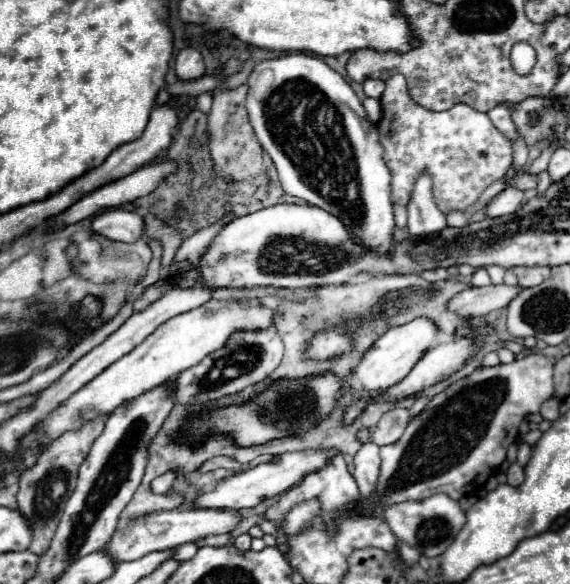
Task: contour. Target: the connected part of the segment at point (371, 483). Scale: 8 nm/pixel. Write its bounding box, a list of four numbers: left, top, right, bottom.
[353,442,381,496]

